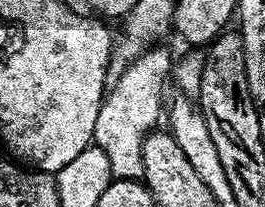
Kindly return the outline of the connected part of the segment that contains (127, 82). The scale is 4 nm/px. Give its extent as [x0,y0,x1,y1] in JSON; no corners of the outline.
[93,44,174,179]

